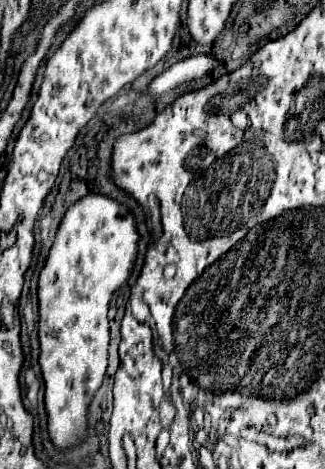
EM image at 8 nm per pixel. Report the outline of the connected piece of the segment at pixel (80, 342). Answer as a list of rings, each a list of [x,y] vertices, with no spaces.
[[[86,195],[66,211],[58,227],[54,245],[50,249],[46,267],[40,273],[40,367],[46,385],[50,439],[58,447],[76,445],[86,435],[86,409],[94,393],[100,389],[108,365],[108,307],[114,293],[130,279],[130,273],[138,257],[138,241],[140,233],[134,215],[124,203],[118,203],[116,199],[110,199],[106,195]]]

